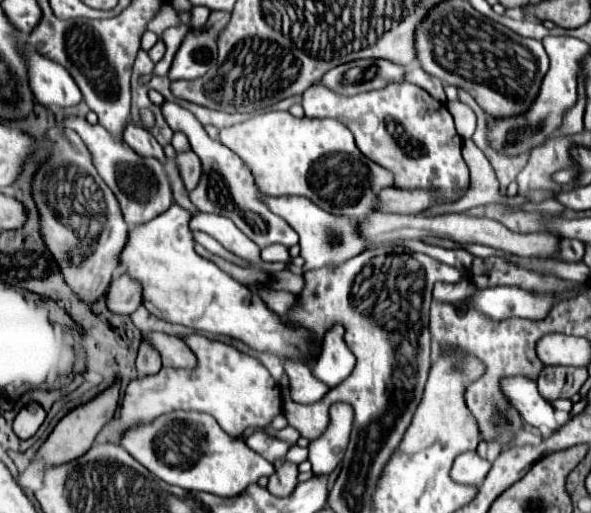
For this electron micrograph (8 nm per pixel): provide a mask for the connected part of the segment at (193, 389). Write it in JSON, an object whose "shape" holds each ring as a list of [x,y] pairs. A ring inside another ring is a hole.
{"shape":[[[196,333],[182,339],[190,343],[190,349],[196,353],[198,369],[162,369],[156,375],[146,375],[130,381],[120,405],[118,423],[112,427],[110,443],[118,445],[128,429],[152,423],[156,417],[180,409],[210,413],[230,437],[240,437],[250,427],[266,427],[272,417],[282,413],[282,399],[278,399],[280,387],[274,383],[266,367],[254,357]]]}

